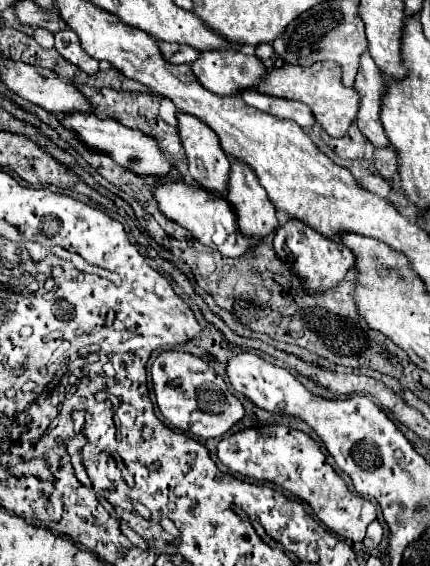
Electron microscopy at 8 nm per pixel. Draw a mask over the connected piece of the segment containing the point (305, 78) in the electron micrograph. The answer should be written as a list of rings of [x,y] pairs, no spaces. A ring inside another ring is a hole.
[[[321,61],[313,63],[311,67],[299,67],[299,65],[283,65],[269,69],[263,79],[257,85],[259,93],[273,95],[273,97],[283,97],[283,99],[297,99],[305,105],[311,107],[315,121],[331,135],[331,137],[343,137],[347,127],[355,121],[357,107],[359,107],[359,97],[355,95],[353,89],[347,89],[341,85],[339,79],[339,65],[331,61]]]

